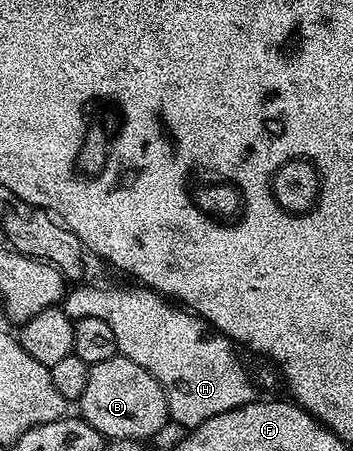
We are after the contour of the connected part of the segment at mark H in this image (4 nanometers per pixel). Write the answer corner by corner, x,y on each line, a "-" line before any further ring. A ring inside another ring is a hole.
99,286
72,287
75,289
72,292
70,289
61,301
63,313
70,316
72,321
77,321
83,316
102,318
117,337
118,355
137,362
137,366
145,366
145,370
149,370
149,374
157,378
167,396
168,417
172,421
176,420
183,430
193,429
217,414
225,414
256,399
257,392
251,385
242,362
235,357
236,349
232,341
226,336
208,330
204,321
196,318
190,311
168,302
164,297
149,290
140,290
138,287
135,287
136,289
95,287

